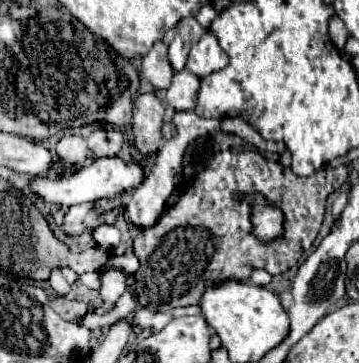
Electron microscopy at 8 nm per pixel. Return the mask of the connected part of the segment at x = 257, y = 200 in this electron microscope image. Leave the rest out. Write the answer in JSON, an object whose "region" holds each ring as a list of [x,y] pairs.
{"region":[[[261,193],[241,195],[239,201],[245,201],[251,207],[251,233],[263,241],[271,243],[283,237],[283,211],[267,201]]]}

